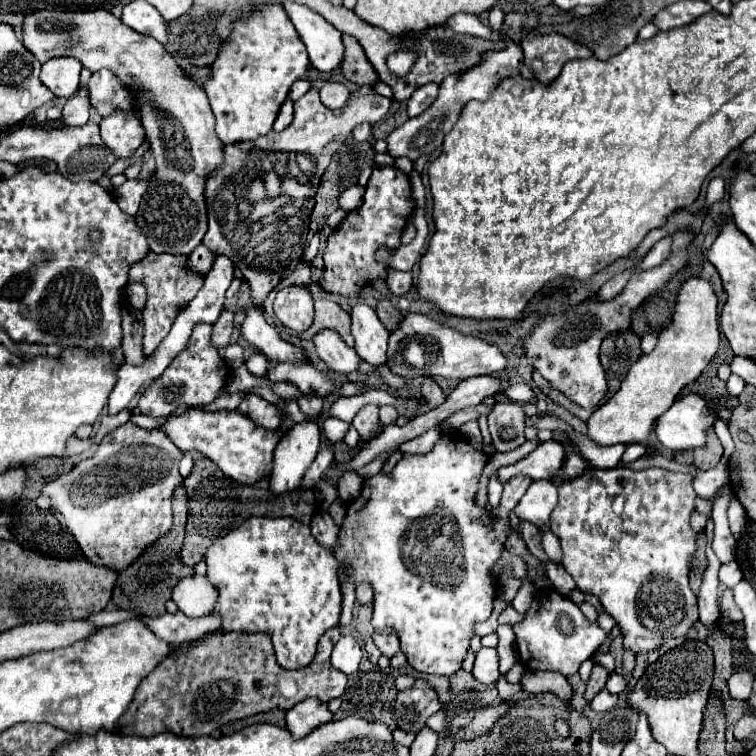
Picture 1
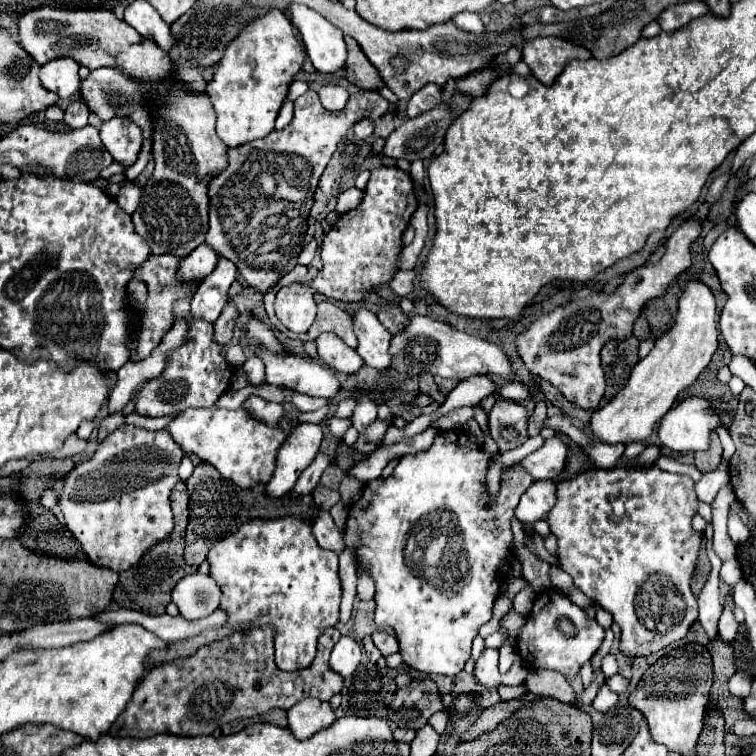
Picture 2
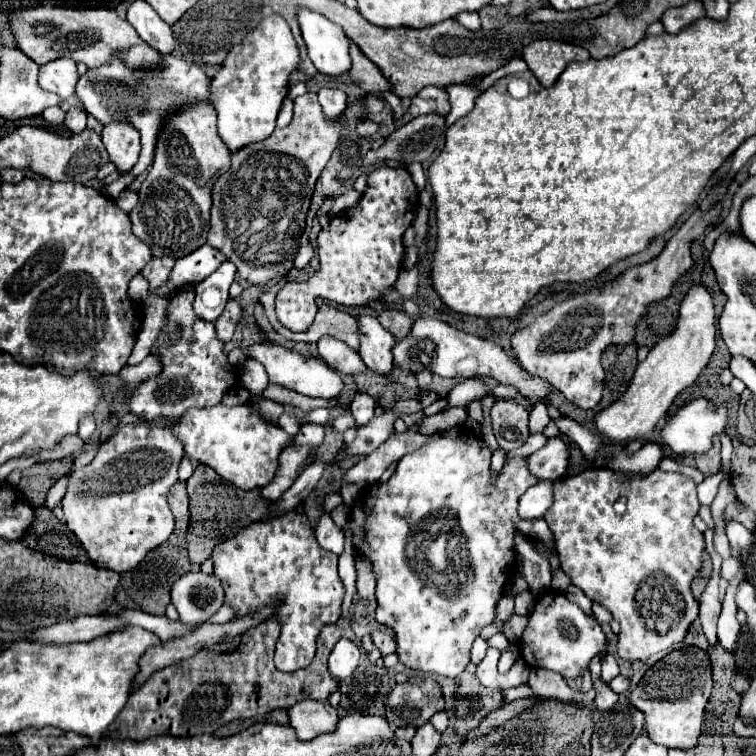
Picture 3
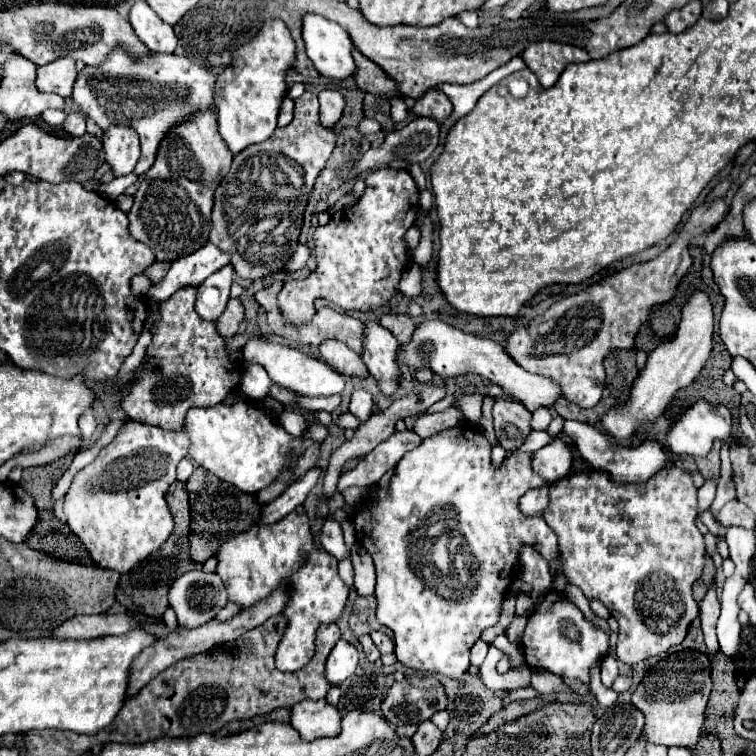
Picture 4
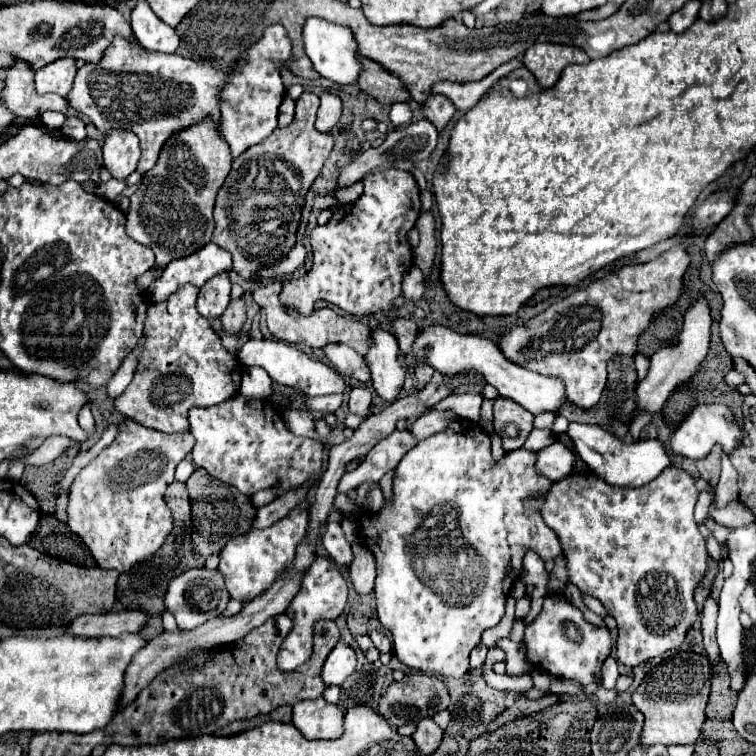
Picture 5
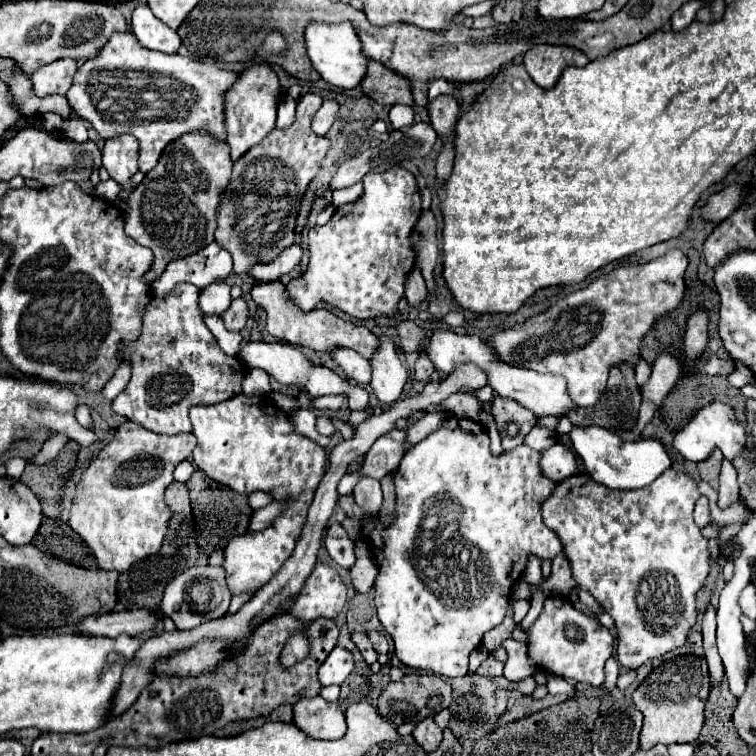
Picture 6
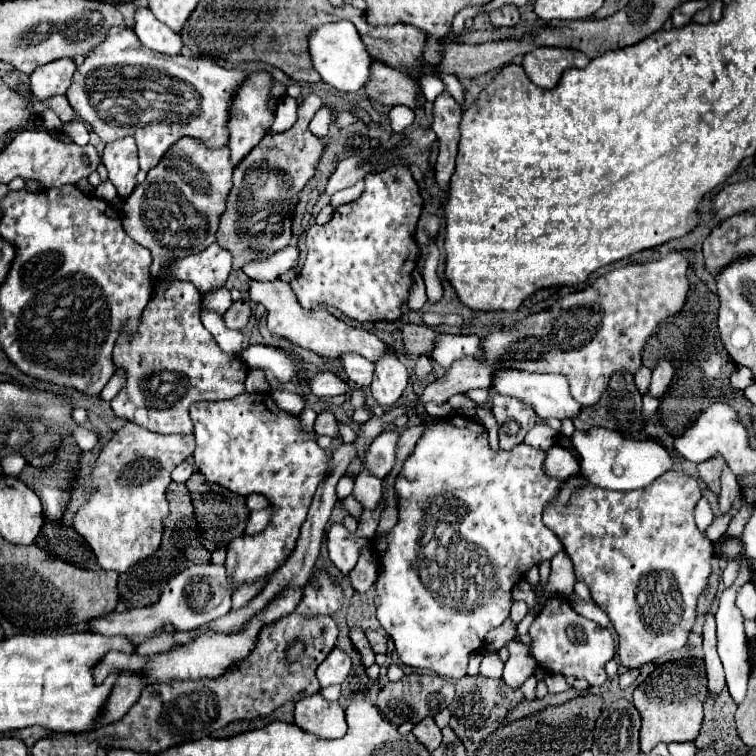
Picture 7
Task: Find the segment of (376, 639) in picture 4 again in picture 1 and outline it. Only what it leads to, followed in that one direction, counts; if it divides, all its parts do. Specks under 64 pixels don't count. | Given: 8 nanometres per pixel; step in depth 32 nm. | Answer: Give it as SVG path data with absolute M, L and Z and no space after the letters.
M376 632L372 638L374 638L374 644L380 648L380 652L384 656L394 656L394 654L400 652L400 644L398 644L398 636L396 634Z

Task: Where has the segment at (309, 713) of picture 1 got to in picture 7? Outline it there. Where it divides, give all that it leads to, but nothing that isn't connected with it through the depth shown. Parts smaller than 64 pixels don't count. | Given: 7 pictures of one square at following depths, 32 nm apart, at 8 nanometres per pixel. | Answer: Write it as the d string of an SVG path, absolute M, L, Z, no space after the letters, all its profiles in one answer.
M322 694L298 700L294 722L298 728L320 738L340 738L346 734L344 708L338 702L326 700Z

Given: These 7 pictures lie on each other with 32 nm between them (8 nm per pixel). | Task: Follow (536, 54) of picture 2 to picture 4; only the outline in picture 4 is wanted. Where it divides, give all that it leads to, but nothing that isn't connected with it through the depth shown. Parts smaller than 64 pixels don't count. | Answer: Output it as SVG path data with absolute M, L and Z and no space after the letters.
M536 42L524 50L522 60L536 74L538 82L544 88L550 88L556 84L556 80L560 78L562 70L568 64L588 62L590 56L588 56L588 52L584 52L576 46L568 46L568 44L560 44L560 42Z

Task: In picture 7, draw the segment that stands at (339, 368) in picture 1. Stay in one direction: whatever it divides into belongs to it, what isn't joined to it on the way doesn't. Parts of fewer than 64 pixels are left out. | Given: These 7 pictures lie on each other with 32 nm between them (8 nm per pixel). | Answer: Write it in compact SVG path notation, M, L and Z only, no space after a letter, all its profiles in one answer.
M346 354L340 358L346 370L346 376L350 382L354 382L360 388L370 388L372 376L374 376L374 364L356 356L356 354Z

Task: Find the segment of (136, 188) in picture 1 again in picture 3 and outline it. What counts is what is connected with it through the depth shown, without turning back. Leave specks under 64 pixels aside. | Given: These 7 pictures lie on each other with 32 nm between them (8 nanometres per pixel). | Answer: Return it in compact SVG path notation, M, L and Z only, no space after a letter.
M122 192L118 196L118 208L122 208L124 212L130 212L136 206L136 192Z

